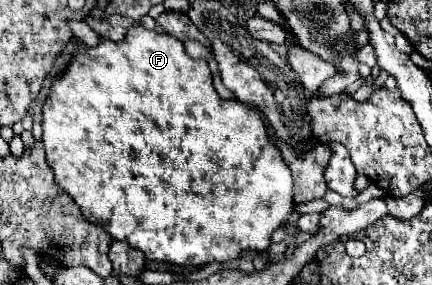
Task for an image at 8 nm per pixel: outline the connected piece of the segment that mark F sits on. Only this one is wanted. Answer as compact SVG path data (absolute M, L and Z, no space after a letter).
M140 24L128 28L124 40L114 42L100 38L98 46L82 46L66 68L54 78L50 94L42 106L42 142L46 146L46 162L54 172L54 180L60 190L64 190L82 210L82 216L108 230L114 240L124 240L132 248L142 250L146 258L158 262L170 262L174 266L206 266L210 262L228 262L240 256L244 248L266 250L270 246L272 232L288 220L294 210L292 202L292 174L282 162L276 146L270 144L266 136L266 124L262 116L252 108L236 100L222 100L214 88L212 72L204 58L196 60L186 54L180 40L148 30Z

